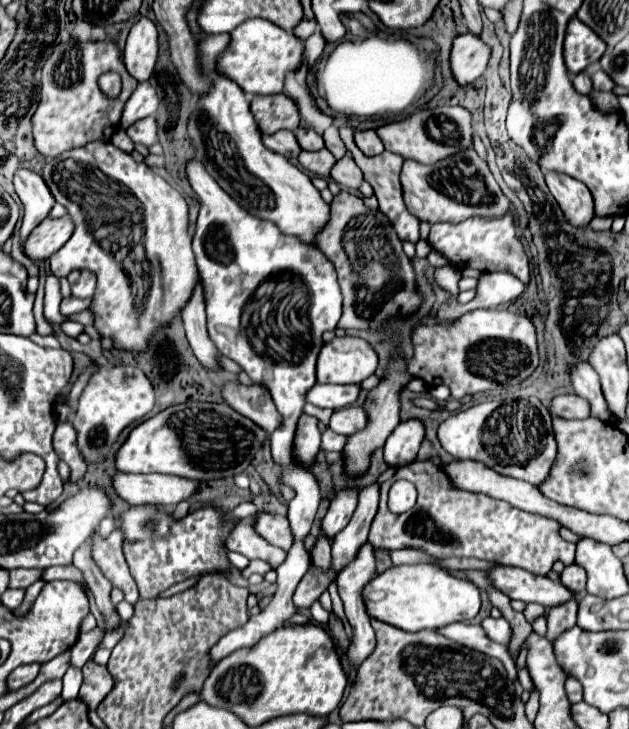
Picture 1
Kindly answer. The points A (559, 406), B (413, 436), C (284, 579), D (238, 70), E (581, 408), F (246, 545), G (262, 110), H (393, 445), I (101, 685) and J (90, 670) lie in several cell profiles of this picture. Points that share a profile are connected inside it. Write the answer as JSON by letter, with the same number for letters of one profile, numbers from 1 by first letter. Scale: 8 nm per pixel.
{"A":1,"B":2,"C":3,"D":4,"E":1,"F":5,"G":6,"H":2,"I":7,"J":7}

